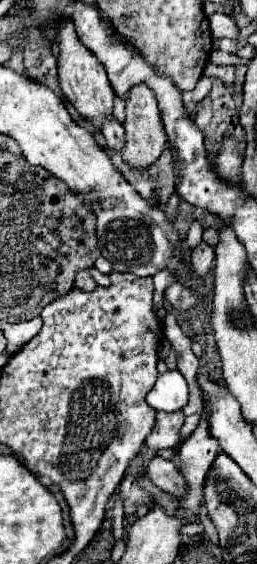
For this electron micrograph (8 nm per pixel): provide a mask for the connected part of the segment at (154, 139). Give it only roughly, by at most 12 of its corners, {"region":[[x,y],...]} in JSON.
{"region":[[147,85],[125,101],[123,161],[147,169],[167,147],[157,99]]}

